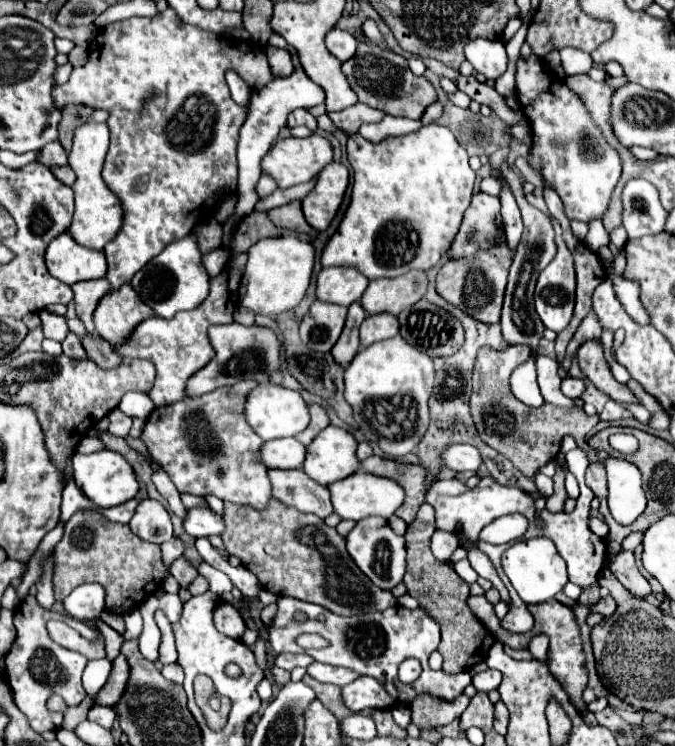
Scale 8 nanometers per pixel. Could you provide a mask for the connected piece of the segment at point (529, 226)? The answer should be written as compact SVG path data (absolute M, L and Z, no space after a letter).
M504 161L500 165L500 173L502 173L502 179L508 183L518 207L520 207L520 213L522 213L522 221L524 221L524 233L522 233L522 239L518 243L518 249L516 249L516 255L514 255L514 263L510 267L510 277L508 277L508 287L506 287L506 297L504 297L504 307L502 307L502 317L500 317L500 325L502 325L502 335L504 339L510 343L510 345L516 345L516 343L522 343L522 345L528 345L534 353L536 353L536 345L538 341L542 339L542 331L544 331L544 325L534 309L534 285L536 285L536 279L540 275L540 271L554 259L556 255L556 241L554 241L554 227L552 227L552 221L548 215L544 215L542 211L534 209L526 197L524 197L524 191L522 191L522 181L520 181L520 175L516 171L512 171L508 167L508 163Z

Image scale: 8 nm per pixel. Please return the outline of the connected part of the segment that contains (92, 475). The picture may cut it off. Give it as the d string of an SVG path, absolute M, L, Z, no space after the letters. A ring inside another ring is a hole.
M102 449L96 453L88 453L88 455L76 453L72 457L72 467L74 467L74 481L76 481L78 489L100 507L114 507L114 505L126 503L126 501L134 499L138 493L138 481L136 481L134 469L116 451Z

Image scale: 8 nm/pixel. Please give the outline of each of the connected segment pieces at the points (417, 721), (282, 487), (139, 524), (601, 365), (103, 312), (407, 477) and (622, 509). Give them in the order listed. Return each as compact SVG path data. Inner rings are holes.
M420 693L412 703L412 723L420 729L430 729L430 727L442 727L458 719L464 709L468 707L470 697L460 693L452 701L444 701L438 697L432 697L428 693Z
M270 469L268 475L272 481L274 497L280 503L296 507L302 513L314 513L320 519L326 519L334 511L328 487L312 481L306 473L302 473L302 469Z
M154 499L140 501L140 505L130 521L130 529L140 539L150 541L150 543L158 543L158 545L172 539L170 515L164 509L164 505Z
M586 341L578 349L578 365L588 381L592 381L600 391L604 391L614 401L634 401L634 395L630 389L622 383L618 383L608 367L608 361L604 359L604 349L596 341Z
M126 283L120 291L110 291L108 297L102 297L94 313L94 325L96 333L116 347L122 345L144 319L150 317L154 317L154 311L144 305L138 293L134 293L134 289Z
M370 455L368 459L362 461L362 469L366 473L398 479L398 483L404 485L406 501L396 511L396 515L404 519L406 523L412 523L416 517L416 511L426 499L426 467L422 463L412 465L412 463L400 463L394 459L386 459L380 455Z
M596 451L598 461L606 465L608 503L613 518L624 526L632 524L646 509L646 495L638 469L626 459L616 459L606 451Z

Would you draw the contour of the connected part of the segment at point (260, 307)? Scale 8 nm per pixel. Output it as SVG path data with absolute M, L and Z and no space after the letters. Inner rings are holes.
M276 237L262 239L248 249L248 263L240 281L240 303L254 313L276 317L282 311L294 309L312 279L314 269L314 247L298 237Z

